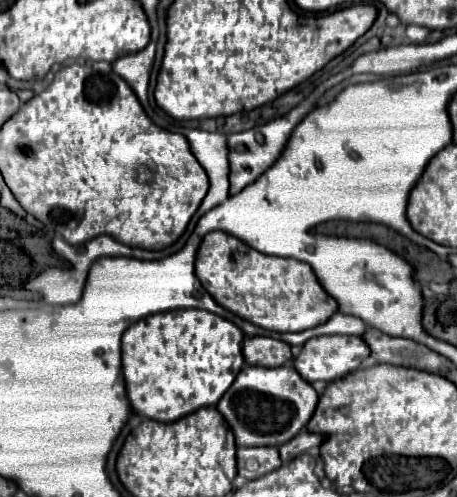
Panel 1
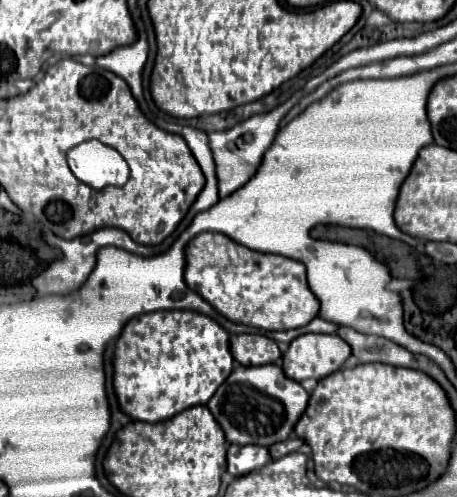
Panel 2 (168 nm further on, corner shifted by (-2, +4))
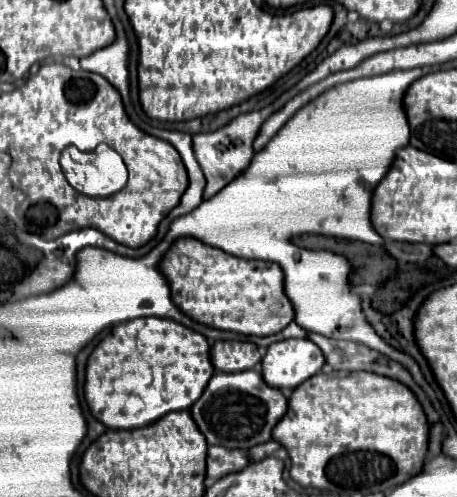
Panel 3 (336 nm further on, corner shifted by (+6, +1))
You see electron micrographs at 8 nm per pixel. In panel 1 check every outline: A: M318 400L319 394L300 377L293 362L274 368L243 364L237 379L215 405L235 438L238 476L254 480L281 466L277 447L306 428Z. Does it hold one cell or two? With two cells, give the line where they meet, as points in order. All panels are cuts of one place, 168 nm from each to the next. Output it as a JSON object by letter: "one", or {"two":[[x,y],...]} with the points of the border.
{"A":{"two":[[237,448],[239,446],[258,445],[270,445],[276,448]]}}

